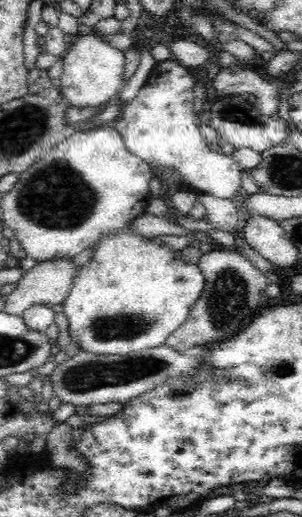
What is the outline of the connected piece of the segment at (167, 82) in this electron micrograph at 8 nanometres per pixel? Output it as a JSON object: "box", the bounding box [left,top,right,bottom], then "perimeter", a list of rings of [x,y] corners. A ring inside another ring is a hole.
{"box":[115,59,242,199],"perimeter":[[[175,59],[156,62],[135,99],[124,104],[115,129],[129,153],[138,155],[158,169],[164,185],[173,181],[191,192],[233,199],[242,193],[241,168],[232,156],[211,151],[201,136],[195,119],[195,85],[196,80],[191,73]]]}

